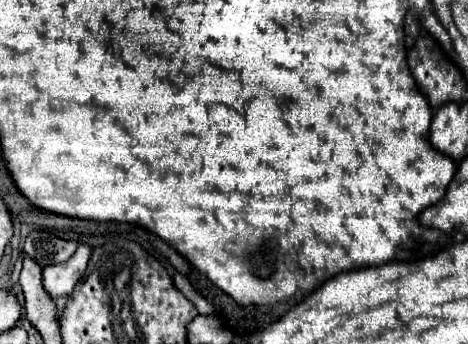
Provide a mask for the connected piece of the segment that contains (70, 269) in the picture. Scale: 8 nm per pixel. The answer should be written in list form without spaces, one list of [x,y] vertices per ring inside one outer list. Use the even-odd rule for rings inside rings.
[[[80,244],[78,250],[74,252],[72,260],[64,264],[52,264],[48,268],[42,268],[42,280],[44,280],[44,290],[48,296],[62,298],[72,292],[72,288],[78,284],[78,280],[84,276],[88,258],[90,258],[92,248],[86,244]]]

